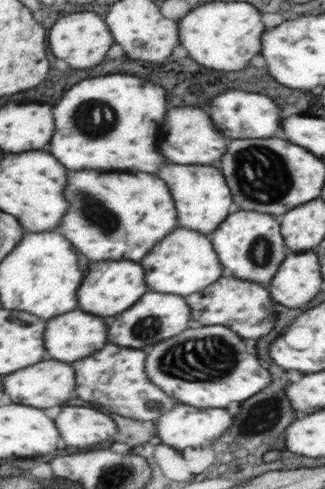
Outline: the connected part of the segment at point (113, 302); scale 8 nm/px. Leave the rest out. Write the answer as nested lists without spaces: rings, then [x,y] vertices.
[[[131,260],[91,262],[87,280],[83,280],[83,288],[79,290],[79,304],[85,312],[91,312],[95,316],[117,316],[135,306],[147,294],[147,290],[149,286],[145,282],[145,270],[141,264]]]

